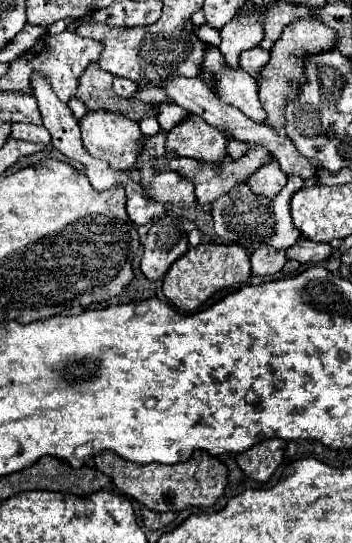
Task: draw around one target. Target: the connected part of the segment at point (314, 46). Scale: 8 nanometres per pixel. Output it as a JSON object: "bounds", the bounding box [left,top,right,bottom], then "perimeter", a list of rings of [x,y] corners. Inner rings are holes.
{"bounds":[258,19,336,129],"perimeter":[[[302,19],[294,25],[288,25],[284,29],[284,33],[280,35],[280,39],[276,41],[276,45],[270,51],[270,63],[264,67],[262,71],[262,81],[258,83],[260,89],[260,103],[264,105],[268,119],[266,125],[270,125],[272,129],[282,129],[286,119],[284,119],[284,103],[294,97],[294,93],[298,93],[296,85],[300,85],[304,81],[304,69],[302,63],[308,55],[324,51],[324,49],[334,49],[336,47],[336,33],[332,29],[328,29],[324,23],[320,23],[318,19]]]}

